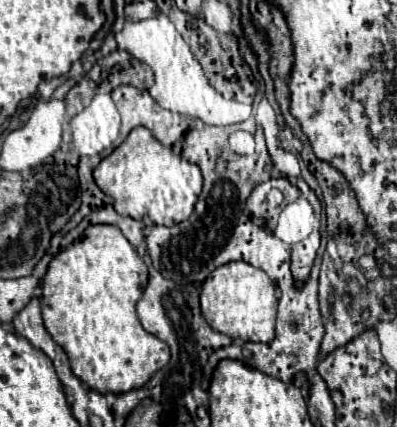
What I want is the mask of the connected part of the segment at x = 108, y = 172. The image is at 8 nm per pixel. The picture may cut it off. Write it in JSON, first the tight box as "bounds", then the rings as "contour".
{"bounds":[93,126,201,226],"contour":[[[139,126],[133,128],[121,146],[105,156],[93,170],[95,184],[113,198],[113,208],[121,216],[135,220],[149,218],[153,224],[175,226],[191,216],[197,196],[201,194],[201,170],[163,146],[153,134]]]}

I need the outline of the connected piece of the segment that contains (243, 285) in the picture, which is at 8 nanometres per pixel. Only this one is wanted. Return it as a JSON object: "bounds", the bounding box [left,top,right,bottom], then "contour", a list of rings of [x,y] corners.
{"bounds":[201,262,277,342],"contour":[[[229,262],[219,266],[201,286],[201,312],[209,326],[229,338],[251,342],[271,342],[275,338],[277,296],[269,276],[247,262]]]}

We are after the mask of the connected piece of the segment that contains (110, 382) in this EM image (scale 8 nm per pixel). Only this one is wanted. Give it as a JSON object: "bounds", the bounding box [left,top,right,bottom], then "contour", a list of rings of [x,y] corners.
{"bounds":[41,226,169,394],"contour":[[[89,226],[79,240],[63,248],[49,262],[47,274],[41,280],[43,322],[51,338],[67,352],[73,374],[91,390],[97,390],[101,394],[123,394],[141,388],[159,368],[169,362],[169,346],[153,334],[145,332],[135,312],[135,304],[141,298],[145,286],[147,266],[117,226]]]}

